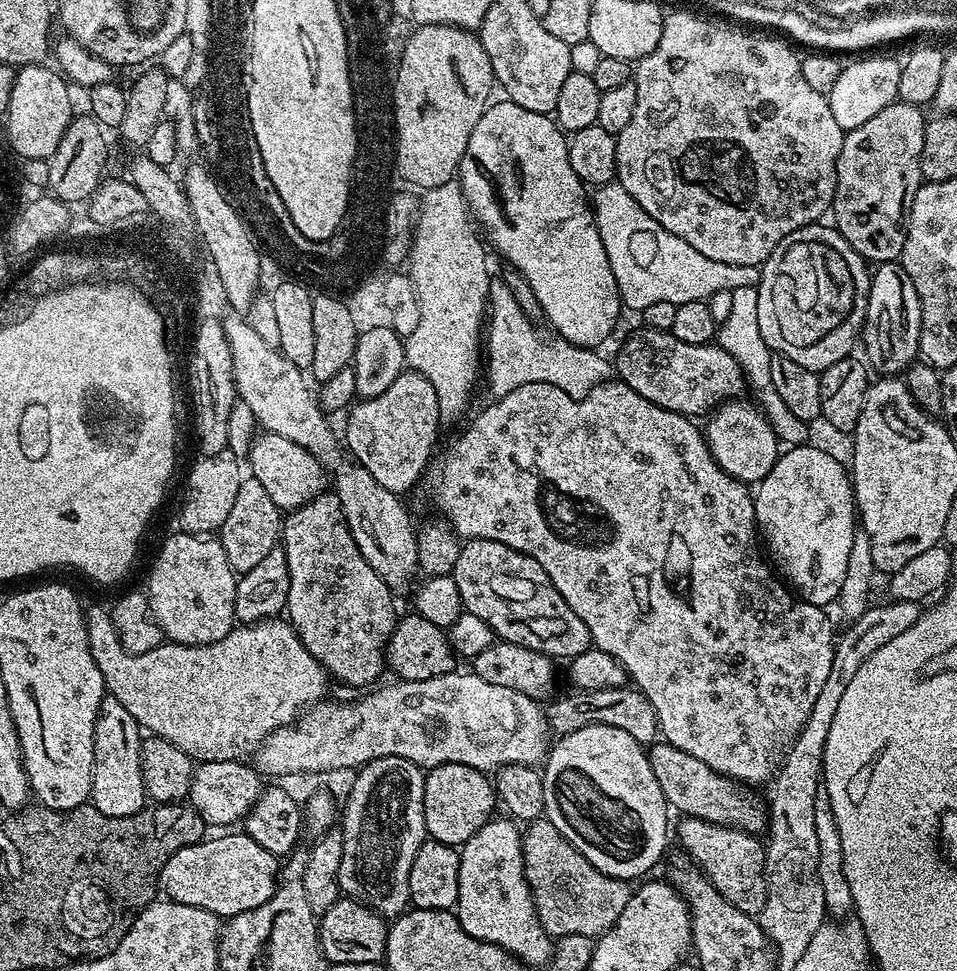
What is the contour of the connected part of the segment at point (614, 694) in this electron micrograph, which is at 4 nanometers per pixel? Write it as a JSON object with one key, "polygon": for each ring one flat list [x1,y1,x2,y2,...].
{"polygon":[[625,686,593,692,572,690,569,693,569,696,564,696,561,700,553,699,546,708,549,729,553,733,556,732,557,737,570,734,574,730,582,730,582,726,601,724,602,726,614,726,618,730,626,730,626,734,630,734,630,738,634,738,642,746,657,743,660,730,658,718,654,714,654,706,650,706,650,702,640,693,639,688]]}

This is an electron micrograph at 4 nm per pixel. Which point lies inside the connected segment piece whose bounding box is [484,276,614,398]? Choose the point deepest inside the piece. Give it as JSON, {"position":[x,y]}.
{"position":[515,353]}

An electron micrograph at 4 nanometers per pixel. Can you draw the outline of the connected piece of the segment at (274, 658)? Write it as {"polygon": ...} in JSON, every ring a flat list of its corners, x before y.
{"polygon":[[88,608,86,612,86,623,88,626,88,648,92,651,94,662,98,664,98,670,102,670,104,687,107,695,118,698,126,710,135,718,137,724,145,733,152,736,160,736,166,742,178,746,194,762,214,762,215,760,240,760,257,748,261,742,271,732,278,730,282,726,292,723,301,711,307,709,313,702,320,702,325,699,330,677,324,671,324,667,302,646,300,636,293,630,292,625,284,618,273,618,270,620,257,620,254,624,247,626,234,626,229,630,224,638,218,638,213,644,173,644,165,642,160,644,154,650,146,650,142,653,128,652,122,646,120,635,116,633,116,627,112,622,111,611,105,608]]}

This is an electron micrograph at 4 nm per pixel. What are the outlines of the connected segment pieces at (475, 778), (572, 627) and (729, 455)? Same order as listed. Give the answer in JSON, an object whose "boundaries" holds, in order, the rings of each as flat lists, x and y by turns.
{"boundaries":[[[440,764,424,777,424,831,431,839,443,844,464,845,490,819,492,807,497,807,497,804,493,781,476,768,461,764]],[[466,540,461,543,458,562,454,562,452,580,458,586,458,594,464,603,464,611,482,618,486,626,490,626,493,637,505,640,518,646,526,646,530,650,538,650,553,658,571,658,582,654,592,644,590,634,586,630,586,622,570,610,566,598,558,594,554,582,538,566,534,558,493,540]],[[744,402,722,404,707,417,706,439,710,454,714,458,714,462,718,462,720,469,746,485,755,486,760,483,762,478,766,478,766,474,770,474,770,470,776,464,776,459,780,457,782,445,776,441,776,432,772,429,770,422,772,420,762,413,760,408,755,403,752,403,753,405,740,403]]]}

